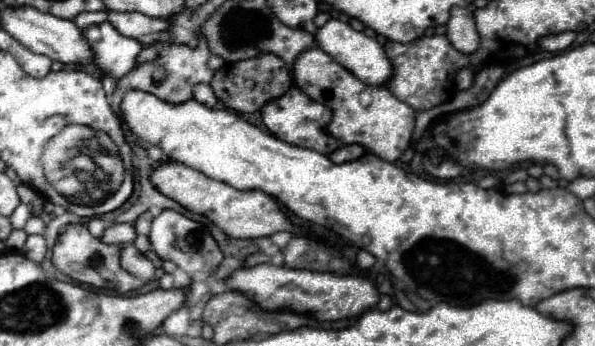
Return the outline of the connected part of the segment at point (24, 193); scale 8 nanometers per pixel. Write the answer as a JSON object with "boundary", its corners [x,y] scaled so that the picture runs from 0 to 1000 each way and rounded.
{"boundary":[[[32,529],[32,535],[29,535],[29,558],[32,558],[35,581],[52,598],[52,621],[66,627],[69,610],[72,610],[72,587],[76,587],[72,569],[69,569],[55,540],[49,540],[49,535],[42,535],[42,529]]]}

